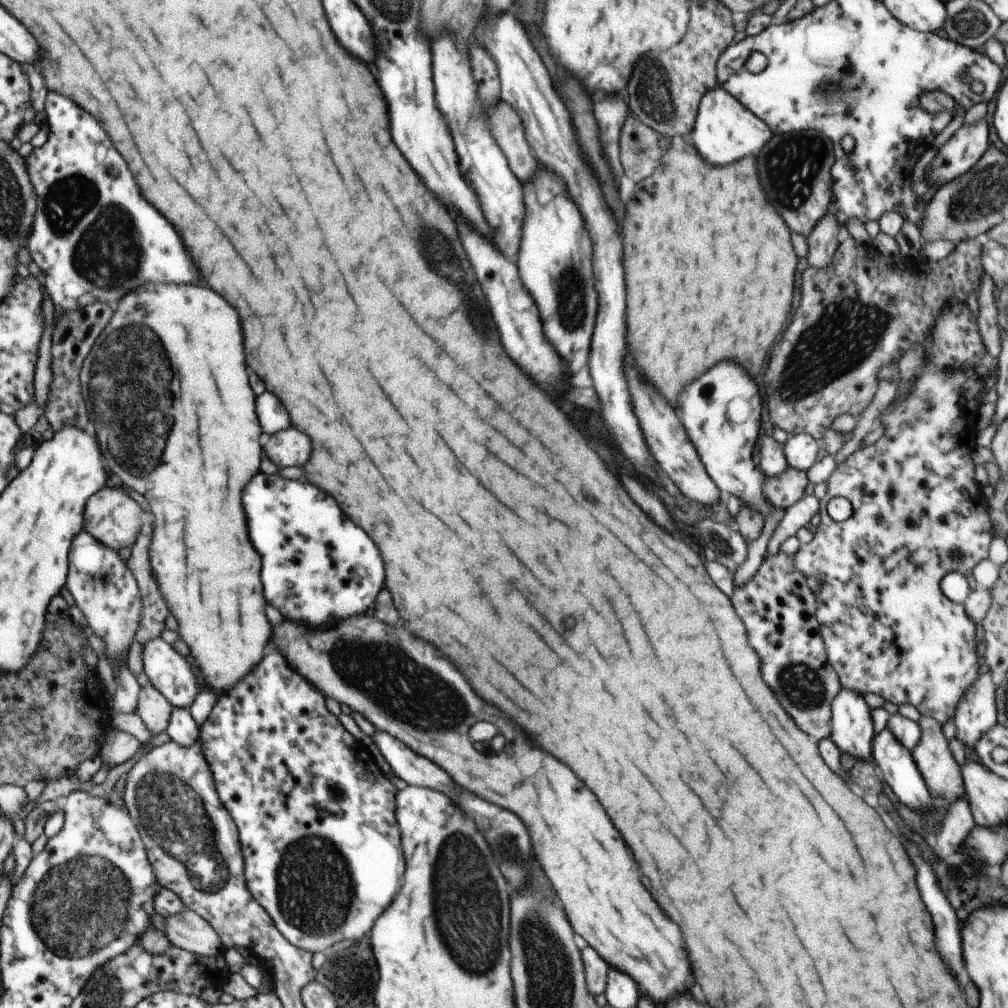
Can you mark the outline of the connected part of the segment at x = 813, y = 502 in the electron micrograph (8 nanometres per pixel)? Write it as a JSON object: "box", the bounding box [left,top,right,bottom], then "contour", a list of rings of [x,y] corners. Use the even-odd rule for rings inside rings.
{"box":[767,495,819,557],"contour":[[[805,495],[797,504],[786,508],[780,524],[768,542],[767,557],[778,554],[784,540],[795,536],[800,528],[811,522],[812,518],[819,514],[819,505],[816,496]]]}

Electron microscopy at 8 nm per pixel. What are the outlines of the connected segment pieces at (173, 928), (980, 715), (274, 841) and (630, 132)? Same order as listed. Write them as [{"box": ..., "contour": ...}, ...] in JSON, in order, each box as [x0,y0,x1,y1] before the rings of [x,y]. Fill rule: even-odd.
[{"box":[164,907,225,956],"contour":[[[186,907],[176,916],[164,920],[166,938],[173,946],[192,952],[197,956],[216,956],[225,951],[220,936],[204,918]]]},{"box":[953,672,997,748],"contour":[[[990,672],[979,676],[956,706],[953,720],[962,746],[975,748],[980,738],[997,724],[994,678]]]},{"box":[199,650,405,953],"contour":[[[274,650],[266,652],[264,664],[258,664],[256,672],[248,674],[230,692],[217,694],[216,704],[208,720],[204,720],[204,724],[199,726],[199,739],[203,755],[207,758],[208,765],[211,766],[214,774],[215,788],[218,790],[219,798],[224,800],[224,804],[228,804],[228,812],[232,812],[232,816],[236,816],[236,824],[240,824],[239,840],[244,840],[243,860],[248,860],[248,888],[252,888],[252,896],[256,896],[256,901],[263,906],[265,912],[268,912],[276,930],[290,944],[310,953],[322,952],[342,940],[360,940],[366,932],[370,932],[374,926],[374,920],[384,912],[384,908],[388,908],[388,904],[394,900],[394,896],[402,888],[405,857],[398,822],[395,818],[398,789],[377,766],[368,748],[342,726],[337,716],[328,711],[324,694],[312,684],[308,684],[298,672],[294,672],[280,652],[274,652]],[[316,788],[336,788],[338,800],[332,800],[334,796],[330,794],[334,792],[322,792],[322,796],[318,796]],[[324,798],[328,800],[326,804],[332,804],[332,808],[328,806],[326,812],[320,806]]]},{"box":[618,118,663,183],"contour":[[[626,118],[618,140],[619,158],[625,175],[634,183],[644,182],[646,176],[654,173],[663,153],[661,140],[657,132],[642,124],[638,118]]]}]

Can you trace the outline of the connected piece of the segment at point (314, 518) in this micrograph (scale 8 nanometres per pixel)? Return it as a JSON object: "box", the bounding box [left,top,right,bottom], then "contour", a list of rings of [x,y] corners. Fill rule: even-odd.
{"box":[244,474,384,626],"contour":[[[258,474],[252,478],[252,484],[248,484],[248,492],[244,492],[244,510],[248,512],[248,532],[252,532],[252,544],[256,544],[256,550],[260,552],[260,556],[264,556],[264,596],[270,604],[274,604],[276,608],[280,608],[282,616],[286,616],[288,620],[294,622],[302,622],[308,626],[322,626],[328,622],[336,622],[336,620],[344,620],[348,616],[358,616],[364,614],[376,600],[378,592],[384,588],[384,564],[380,558],[380,552],[376,548],[376,544],[364,534],[362,528],[358,528],[352,520],[348,520],[344,516],[344,512],[340,510],[340,506],[336,504],[336,500],[332,496],[328,496],[326,492],[320,494],[320,488],[312,486],[302,479],[288,480],[278,476],[266,476],[266,474]]]}

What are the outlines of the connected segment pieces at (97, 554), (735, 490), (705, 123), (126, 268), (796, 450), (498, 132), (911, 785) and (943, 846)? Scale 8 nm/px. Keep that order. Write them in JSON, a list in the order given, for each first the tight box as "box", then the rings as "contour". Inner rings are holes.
[{"box":[66,531,143,674],"contour":[[[82,531],[72,540],[70,572],[66,586],[94,635],[105,643],[104,654],[114,674],[122,654],[132,644],[134,632],[139,632],[143,620],[140,618],[139,582],[136,581],[135,574],[126,568],[115,549],[108,548],[91,533]]]},{"box":[676,360,778,518],"contour":[[[724,360],[680,392],[676,416],[694,444],[706,473],[724,497],[734,495],[742,505],[767,518],[778,508],[768,502],[768,496],[764,496],[767,475],[753,458],[754,446],[760,436],[761,410],[760,390],[756,382],[740,364]]]},{"box":[689,85,772,166],"contour":[[[719,85],[718,88],[704,94],[696,123],[689,135],[692,148],[696,148],[700,158],[704,158],[714,166],[724,166],[744,156],[758,154],[758,150],[770,140],[770,136],[772,136],[771,129]]]},{"box":[27,92,200,320],"contour":[[[54,92],[48,94],[44,112],[49,130],[47,140],[42,146],[34,147],[27,159],[31,182],[38,194],[38,211],[28,250],[36,266],[46,274],[44,290],[54,302],[56,320],[64,312],[89,307],[96,302],[117,304],[128,292],[148,282],[186,284],[198,280],[200,274],[184,250],[182,238],[174,226],[144,200],[132,178],[132,170],[112,146],[100,124],[72,100]]]},{"box":[784,433,821,473],"contour":[[[801,433],[788,437],[784,442],[784,454],[788,460],[788,466],[805,473],[816,464],[816,458],[821,444],[812,436]]]},{"box":[490,102,539,184],"contour":[[[500,102],[490,112],[490,132],[498,140],[498,146],[502,148],[506,160],[514,176],[526,184],[526,180],[532,178],[536,172],[536,164],[539,164],[532,156],[532,150],[524,138],[524,126],[516,110],[512,110],[508,104]]]},{"box":[871,727,932,810],"contour":[[[887,727],[874,738],[871,750],[871,757],[875,761],[882,779],[892,788],[900,802],[906,804],[912,810],[920,810],[920,808],[930,810],[932,796],[928,792],[925,781],[922,779],[922,774],[918,771],[913,758],[913,751],[900,744]]]},{"box":[934,796,975,860],"contour":[[[966,796],[954,800],[948,806],[946,818],[942,820],[942,828],[938,834],[938,842],[934,846],[934,854],[946,860],[950,854],[958,852],[960,844],[975,828],[975,821]]]}]

